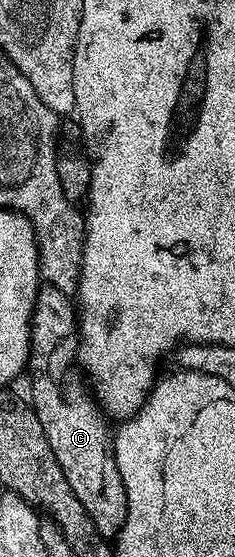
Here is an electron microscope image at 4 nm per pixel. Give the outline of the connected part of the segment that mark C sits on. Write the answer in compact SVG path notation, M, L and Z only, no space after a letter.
M40 286L31 314L29 402L37 413L37 421L41 421L41 429L45 429L45 441L49 441L57 465L61 465L65 481L69 481L69 489L73 489L77 501L85 505L85 513L89 513L93 525L97 525L97 533L111 541L125 525L125 485L115 460L112 424L77 362L78 350L77 307L72 296L59 287Z

